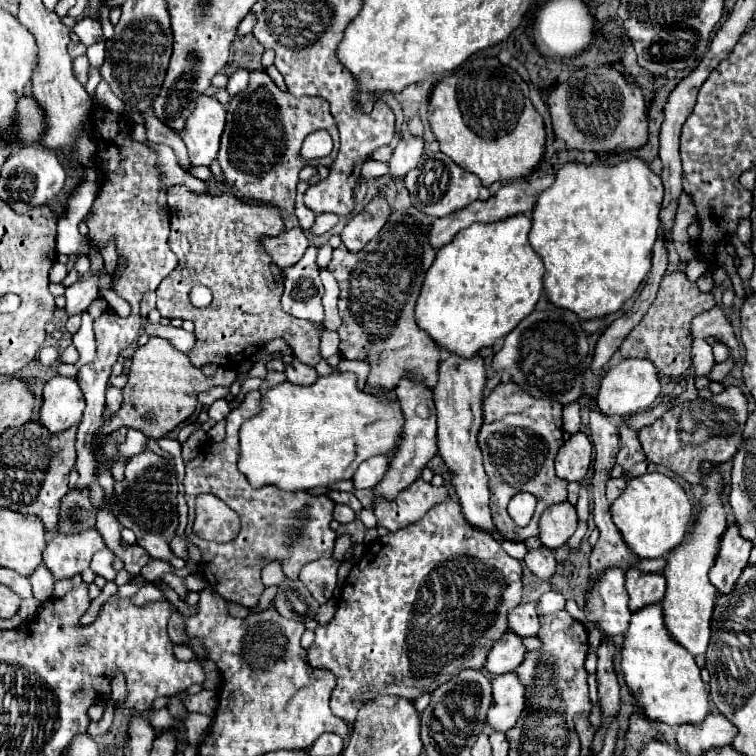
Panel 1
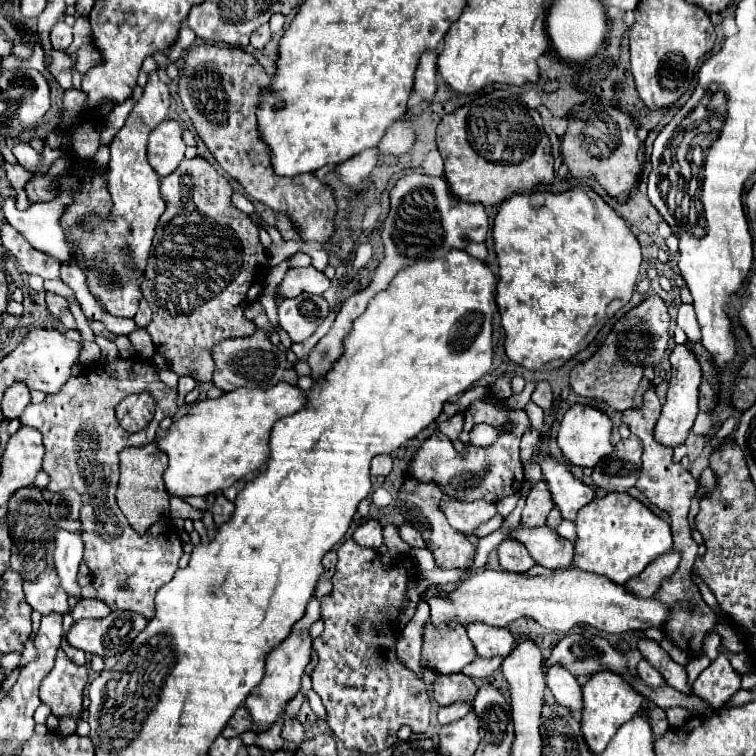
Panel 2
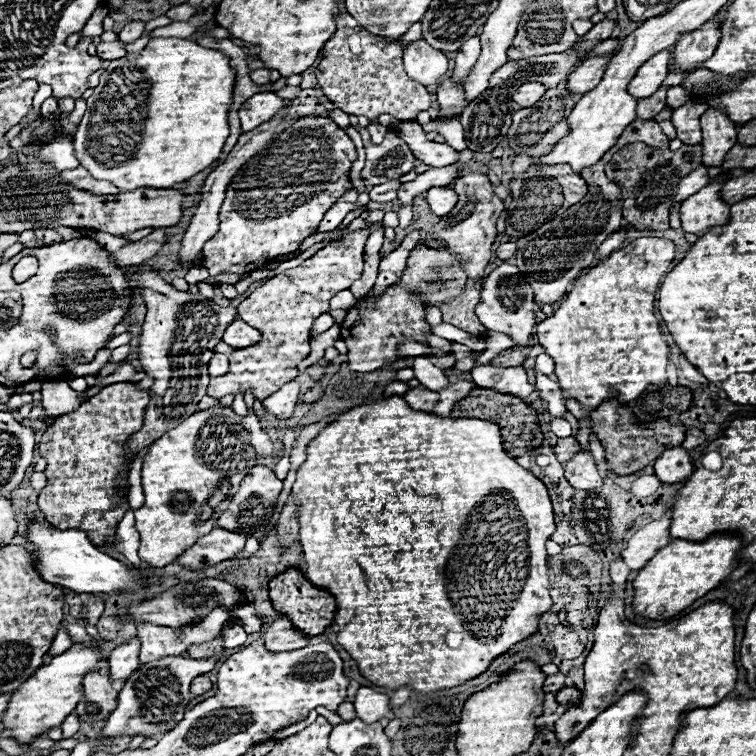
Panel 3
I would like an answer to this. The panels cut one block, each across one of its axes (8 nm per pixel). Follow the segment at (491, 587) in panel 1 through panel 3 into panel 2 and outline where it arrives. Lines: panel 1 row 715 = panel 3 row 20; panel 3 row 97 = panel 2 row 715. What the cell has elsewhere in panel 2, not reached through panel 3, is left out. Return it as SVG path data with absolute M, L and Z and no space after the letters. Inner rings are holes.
M352 538L338 548L336 574L332 578L332 594L322 598L322 622L324 632L312 642L320 656L318 666L312 672L312 688L320 694L326 708L326 724L334 738L338 738L348 750L360 754L378 754L398 742L400 726L410 726L412 732L422 734L430 720L430 696L424 682L396 656L396 620L404 610L406 592L410 580L416 578L416 566L412 556L402 556L394 564L384 566L382 556L374 548L364 548Z

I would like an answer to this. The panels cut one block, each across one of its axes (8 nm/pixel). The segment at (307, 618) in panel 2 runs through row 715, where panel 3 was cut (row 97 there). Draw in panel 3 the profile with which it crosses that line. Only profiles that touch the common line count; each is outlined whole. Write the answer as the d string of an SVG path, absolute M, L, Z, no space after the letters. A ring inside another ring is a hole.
M258 92L252 98L248 98L240 108L240 122L242 130L248 132L262 122L272 120L274 114L278 114L284 108L284 100L276 96L276 92Z

